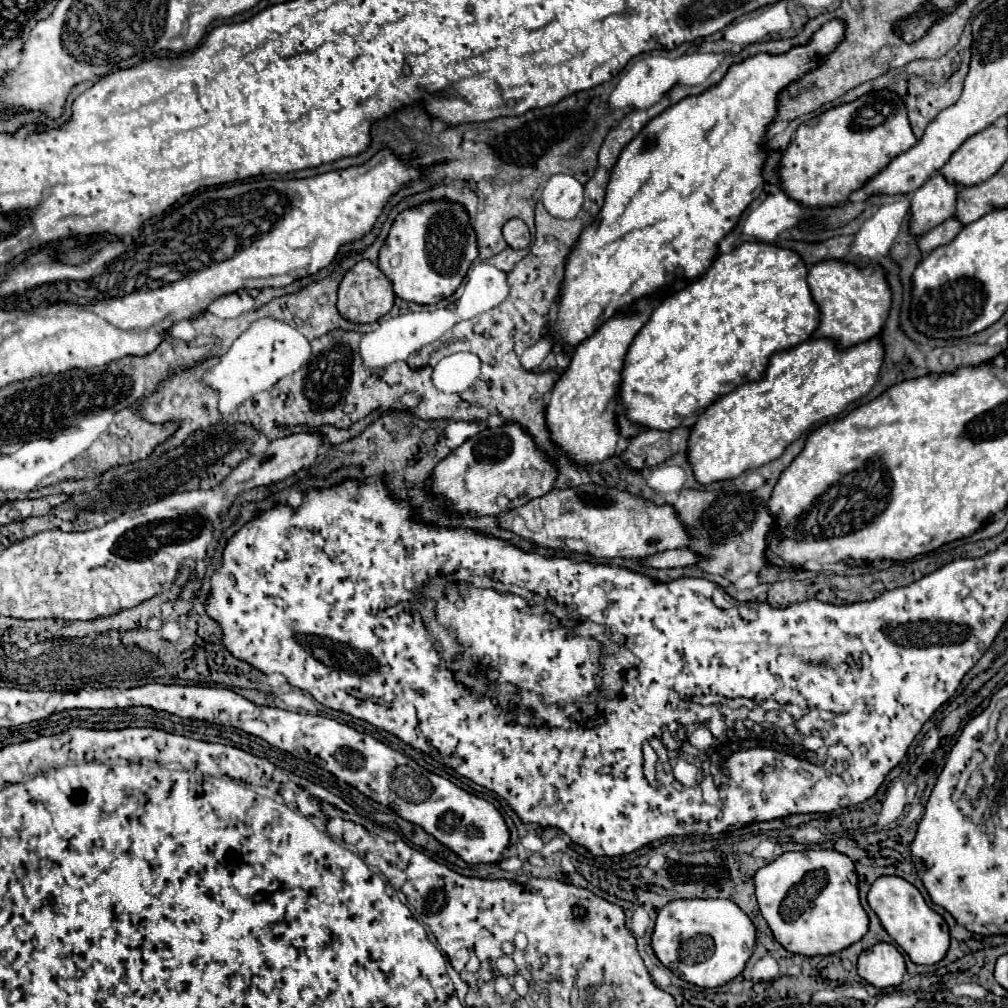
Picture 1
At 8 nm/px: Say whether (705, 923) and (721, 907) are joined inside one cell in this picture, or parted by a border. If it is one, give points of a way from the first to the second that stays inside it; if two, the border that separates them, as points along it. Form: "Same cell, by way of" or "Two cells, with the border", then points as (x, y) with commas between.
Same cell, by way of (713, 915)

